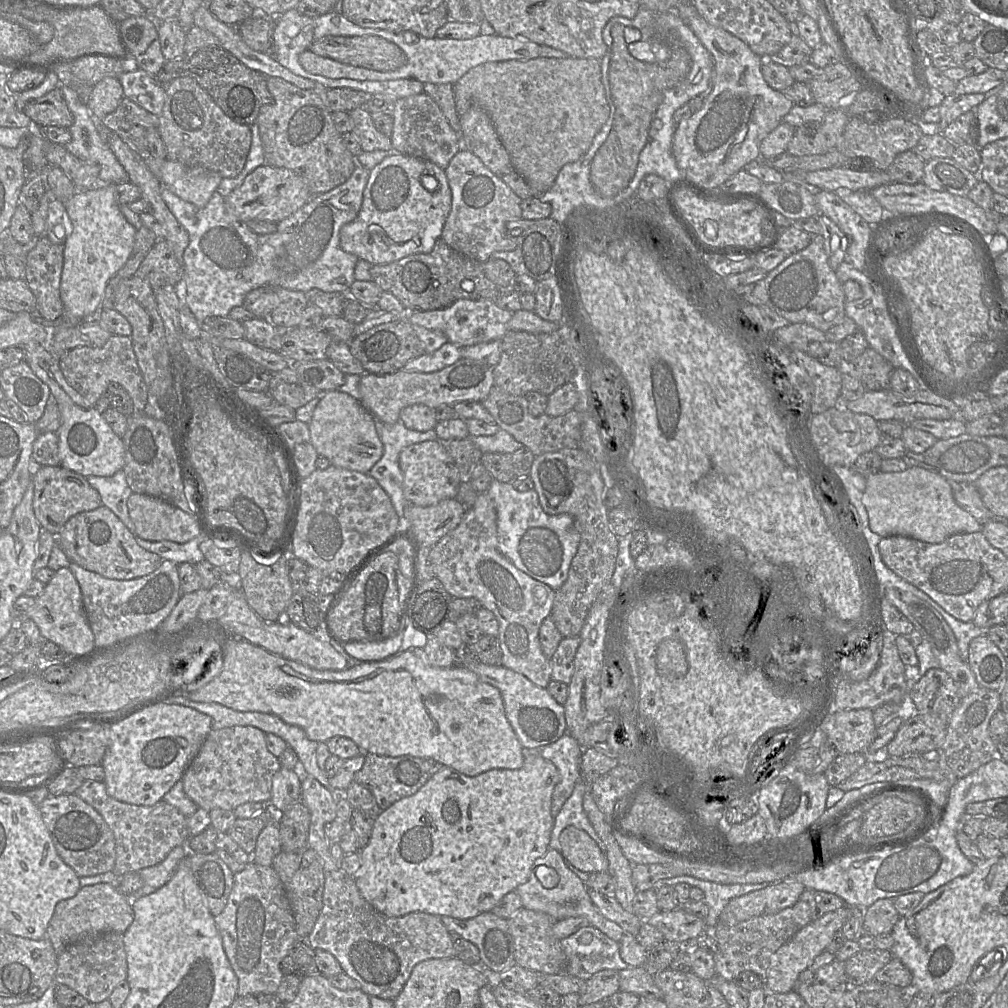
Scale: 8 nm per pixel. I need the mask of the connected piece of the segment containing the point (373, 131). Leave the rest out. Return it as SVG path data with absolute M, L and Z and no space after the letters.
M357 108L348 113L353 123L351 133L357 138L363 152L392 152L390 137L383 135L375 128L373 116L364 108Z

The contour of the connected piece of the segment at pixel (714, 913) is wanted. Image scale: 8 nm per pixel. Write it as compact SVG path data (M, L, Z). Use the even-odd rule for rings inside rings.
M681 875L681 876L676 876L672 878L667 878L667 879L662 879L659 881L659 886L663 885L676 885L678 883L688 883L691 887L695 886L700 888L704 892L704 902L708 906L708 915L705 918L706 925L707 925L707 930L706 931L711 931L714 929L716 923L718 922L718 918L720 913L723 911L725 906L728 904L728 902L735 898L742 896L744 894L747 894L752 891L760 890L763 889L769 885L779 883L781 881L775 881L775 882L763 882L759 884L719 884L711 881L706 881L706 880L701 880L692 876L688 875Z

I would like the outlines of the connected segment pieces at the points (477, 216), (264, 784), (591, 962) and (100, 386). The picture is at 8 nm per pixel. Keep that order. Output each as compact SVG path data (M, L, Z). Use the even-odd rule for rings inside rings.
M466 149L458 151L444 171L452 200L441 239L456 252L480 263L487 261L493 252L513 250L516 242L506 236L506 224L522 218L522 199Z
M233 726L211 731L181 778L185 794L197 805L210 812L214 808L232 810L246 802L268 804L272 796L272 780L280 770L279 758L267 748L265 733L253 726Z
M591 925L562 939L560 946L567 958L579 956L584 976L606 969L621 971L629 968L620 956L618 943Z
M112 335L100 347L75 347L59 358L59 366L67 382L83 397L88 406L95 406L112 383L120 384L133 401L136 412L143 412L148 389L138 366L133 343L128 336Z

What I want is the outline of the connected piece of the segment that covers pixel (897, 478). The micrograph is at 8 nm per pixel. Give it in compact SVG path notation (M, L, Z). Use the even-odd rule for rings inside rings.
M913 466L901 472L877 472L866 476L862 502L867 510L870 529L881 537L902 535L926 543L938 544L957 533L981 531L982 525L962 509L953 496L952 483L939 473Z

